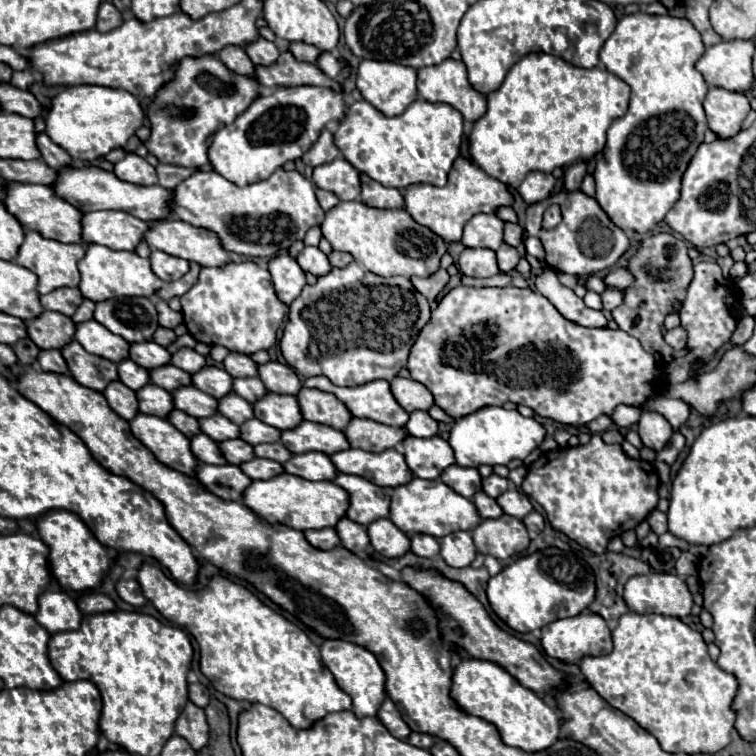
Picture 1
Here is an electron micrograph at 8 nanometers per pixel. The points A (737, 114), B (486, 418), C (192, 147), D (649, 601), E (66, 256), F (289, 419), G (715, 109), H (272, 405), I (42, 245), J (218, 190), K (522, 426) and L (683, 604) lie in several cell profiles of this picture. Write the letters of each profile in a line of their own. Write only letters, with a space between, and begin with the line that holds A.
A G
B K
C
D L
E I
F H
J

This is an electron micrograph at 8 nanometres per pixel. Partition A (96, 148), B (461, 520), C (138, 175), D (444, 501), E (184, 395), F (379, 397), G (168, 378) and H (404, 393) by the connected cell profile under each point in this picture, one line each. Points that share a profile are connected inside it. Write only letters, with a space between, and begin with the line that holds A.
A
B D
C
E
F
G
H

